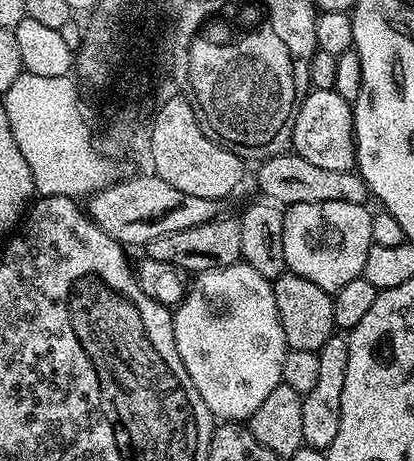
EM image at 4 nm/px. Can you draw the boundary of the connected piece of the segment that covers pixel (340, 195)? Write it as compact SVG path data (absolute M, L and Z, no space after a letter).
M294 151L282 152L262 161L255 172L255 180L264 192L268 201L279 206L290 206L301 202L353 202L363 204L368 199L367 184L359 177L358 171L324 170L321 166L313 166L313 162L305 162L305 158L295 155Z

